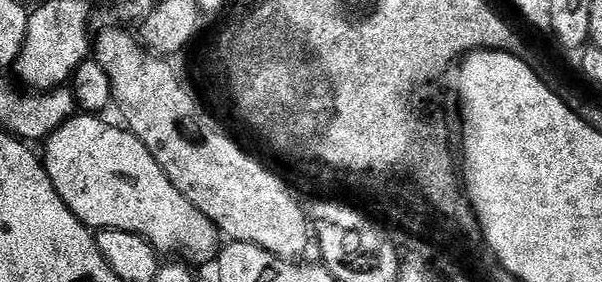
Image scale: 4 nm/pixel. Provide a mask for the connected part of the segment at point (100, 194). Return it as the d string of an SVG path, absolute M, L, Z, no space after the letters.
M76 113L42 144L43 168L49 173L49 181L53 181L53 189L57 189L61 201L69 205L71 212L86 227L125 229L125 233L137 233L145 237L160 256L182 257L191 265L207 263L210 259L212 262L221 250L221 232L209 221L209 217L205 217L205 213L198 211L176 189L169 177L165 177L161 165L157 165L153 153L141 145L139 138L132 131L119 127L106 123L103 117L95 113Z

